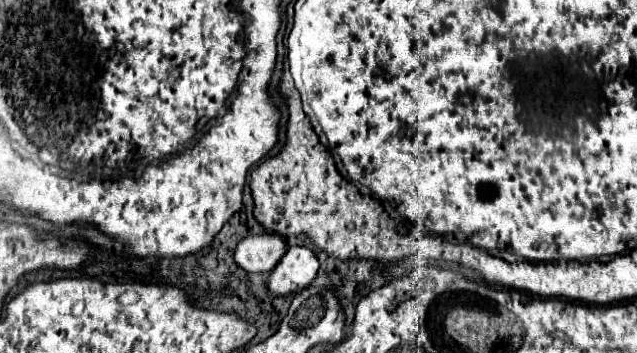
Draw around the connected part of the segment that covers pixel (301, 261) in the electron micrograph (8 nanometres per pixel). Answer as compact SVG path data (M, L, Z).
M292 246L270 274L268 288L276 296L294 294L308 286L318 274L318 258L306 246Z

